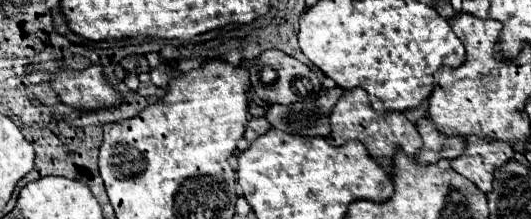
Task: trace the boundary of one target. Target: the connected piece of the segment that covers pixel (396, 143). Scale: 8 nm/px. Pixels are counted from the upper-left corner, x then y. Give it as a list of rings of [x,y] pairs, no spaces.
[[[365,89],[345,91],[341,95],[341,99],[337,101],[337,105],[333,107],[329,119],[331,119],[329,143],[335,147],[343,145],[349,139],[357,139],[365,145],[365,149],[369,151],[369,155],[373,159],[395,157],[397,151],[403,151],[409,157],[415,157],[421,149],[421,137],[419,137],[415,125],[403,113],[379,113],[379,111],[375,111],[369,103],[369,95]]]

